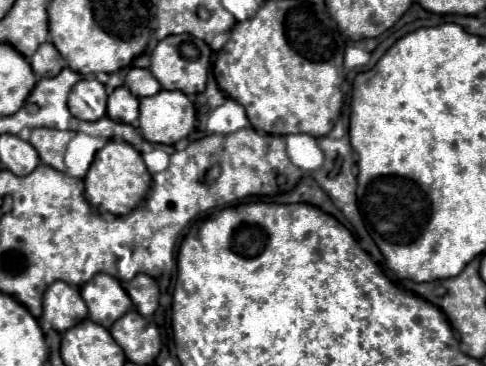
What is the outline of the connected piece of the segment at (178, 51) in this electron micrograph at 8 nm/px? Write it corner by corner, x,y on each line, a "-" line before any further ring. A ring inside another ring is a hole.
179,34
179,36
167,36
155,46
155,50
151,52
149,70
159,80
161,88
165,90
181,90
185,94
199,94
205,90
209,62
211,62
211,48
203,40
191,34

